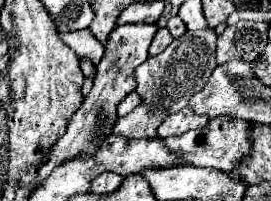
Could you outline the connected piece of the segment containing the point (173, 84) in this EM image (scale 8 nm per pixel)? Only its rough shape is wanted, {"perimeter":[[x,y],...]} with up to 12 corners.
{"perimeter":[[185,32],[135,70],[143,102],[113,130],[155,138],[215,70],[217,34]]}

